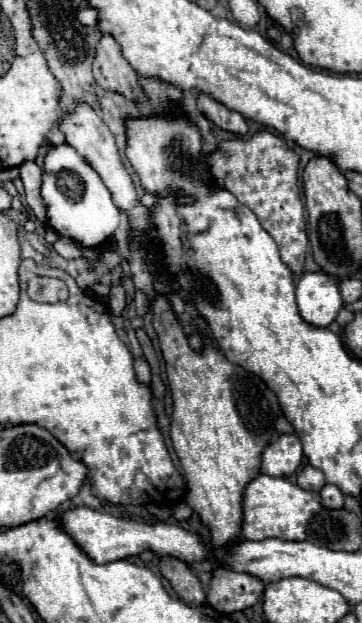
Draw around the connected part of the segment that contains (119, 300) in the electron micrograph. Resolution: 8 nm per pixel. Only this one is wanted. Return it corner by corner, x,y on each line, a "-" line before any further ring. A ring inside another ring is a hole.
113,285
111,287
111,295
109,295
109,307
113,313
121,313
125,309
125,289
121,285

